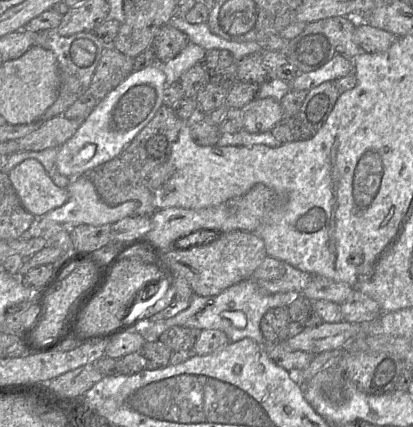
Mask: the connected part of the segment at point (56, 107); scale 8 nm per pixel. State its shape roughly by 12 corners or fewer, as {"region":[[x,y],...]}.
{"region":[[92,31],[34,33],[52,51],[60,87],[42,122],[64,112],[91,84],[105,44]]}

